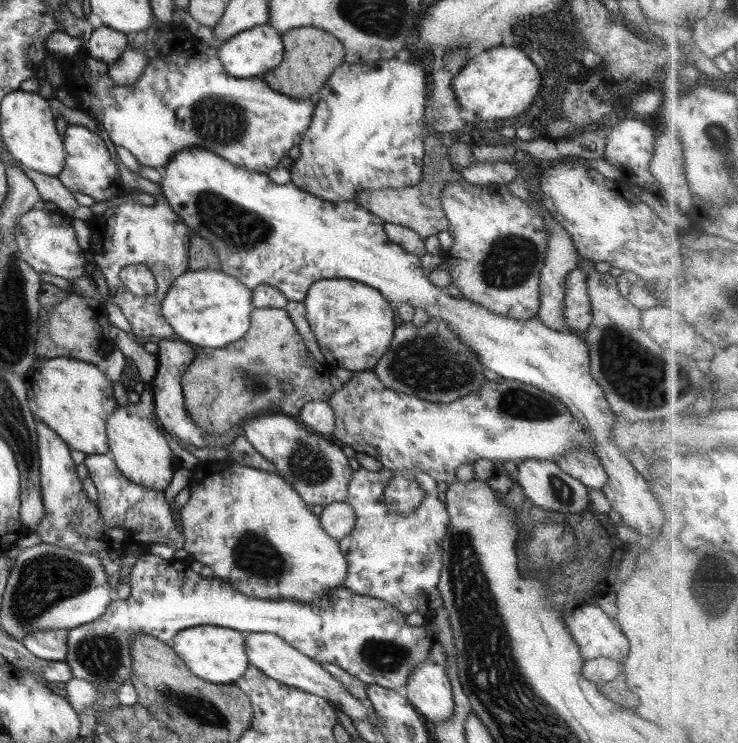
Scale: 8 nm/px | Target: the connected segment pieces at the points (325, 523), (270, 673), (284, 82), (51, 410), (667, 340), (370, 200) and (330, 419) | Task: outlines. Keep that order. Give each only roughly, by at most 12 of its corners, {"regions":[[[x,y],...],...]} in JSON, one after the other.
{"regions":[[[344,501],[323,507],[318,519],[337,541],[352,533],[354,509]],[[268,631],[245,653],[269,678],[330,700],[352,721],[379,718],[319,662]],[[316,27],[281,34],[284,58],[261,78],[292,99],[316,96],[345,62]],[[37,358],[32,416],[71,449],[108,454],[119,404],[101,366]],[[641,310],[643,330],[665,351],[707,365],[716,345],[680,310]],[[429,131],[423,176],[405,188],[360,191],[355,202],[422,240],[448,231],[448,182],[464,177]],[[328,401],[302,406],[299,422],[318,435],[334,432],[334,411]]]}

